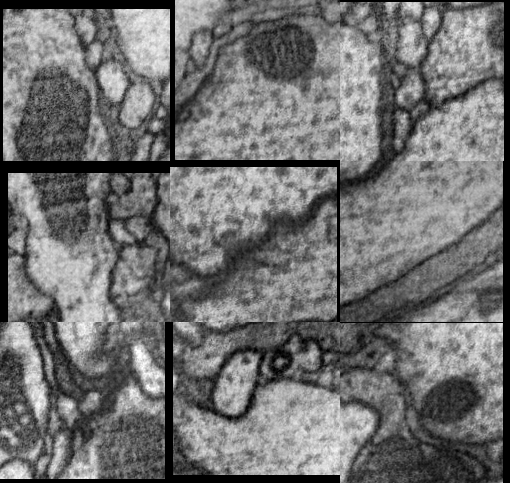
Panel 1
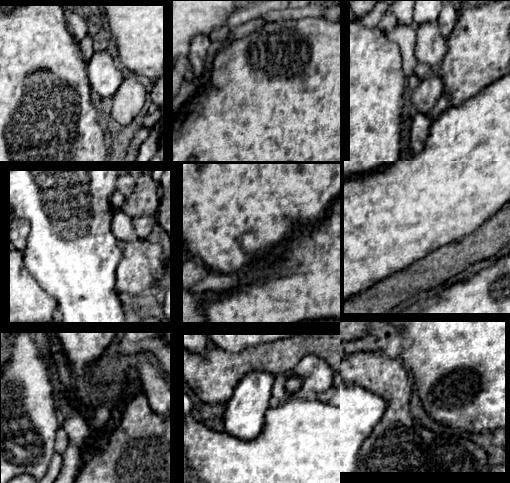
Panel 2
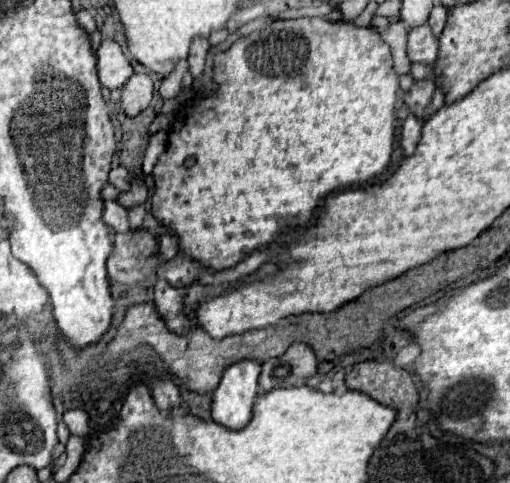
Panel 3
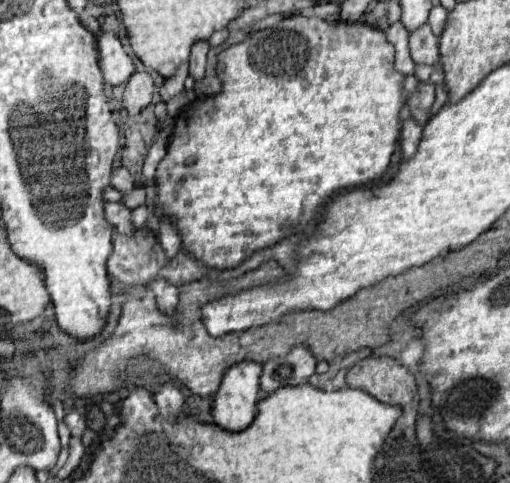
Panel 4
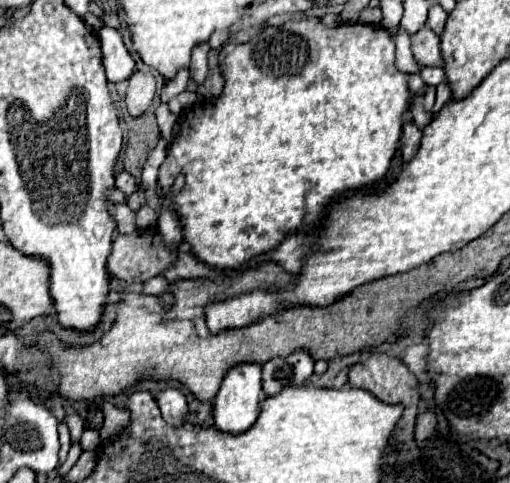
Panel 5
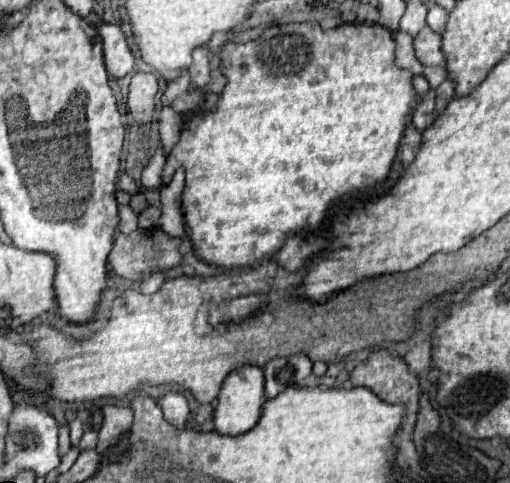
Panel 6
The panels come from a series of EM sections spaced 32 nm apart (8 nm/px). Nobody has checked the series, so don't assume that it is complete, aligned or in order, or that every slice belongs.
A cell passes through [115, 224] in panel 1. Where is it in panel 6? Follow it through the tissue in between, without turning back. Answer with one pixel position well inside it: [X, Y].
[129, 221]

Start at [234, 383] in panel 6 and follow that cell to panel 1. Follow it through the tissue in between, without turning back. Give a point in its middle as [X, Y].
[232, 395]

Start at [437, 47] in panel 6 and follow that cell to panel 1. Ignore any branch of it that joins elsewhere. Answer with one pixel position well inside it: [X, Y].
[412, 50]

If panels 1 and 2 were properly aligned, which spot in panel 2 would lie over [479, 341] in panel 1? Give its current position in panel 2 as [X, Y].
[482, 329]

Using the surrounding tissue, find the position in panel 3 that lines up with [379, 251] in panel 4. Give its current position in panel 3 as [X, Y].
[379, 251]

